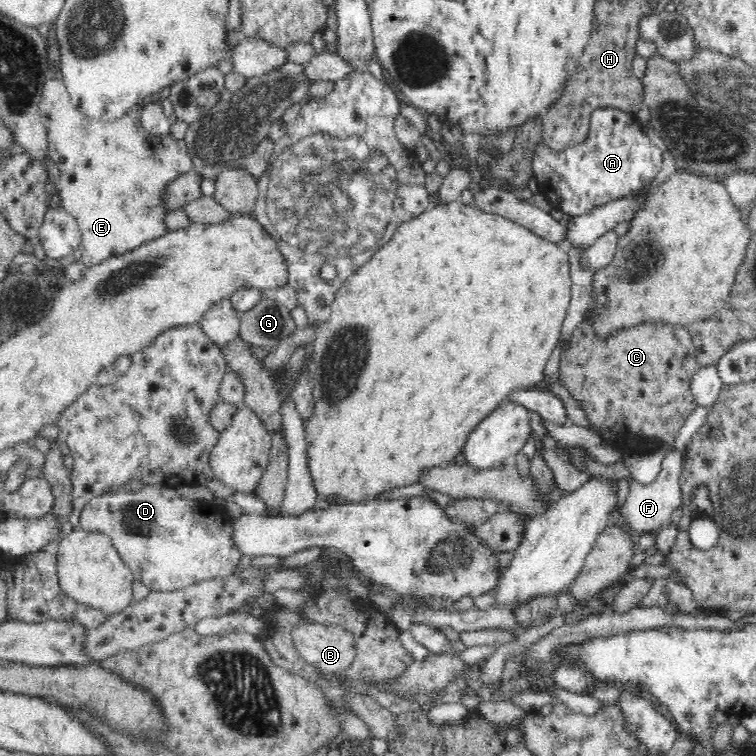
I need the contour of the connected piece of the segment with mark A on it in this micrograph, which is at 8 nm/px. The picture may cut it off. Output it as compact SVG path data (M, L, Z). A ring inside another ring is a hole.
M598 106L592 111L586 142L568 147L564 151L556 151L543 144L541 140L532 156L532 170L533 176L538 181L539 193L546 197L552 208L559 209L566 215L578 217L644 189L660 172L662 154L664 151L650 141L635 114L614 106Z

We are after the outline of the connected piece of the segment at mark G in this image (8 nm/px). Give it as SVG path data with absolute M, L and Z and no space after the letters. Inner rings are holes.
M264 295L254 308L239 313L239 338L250 346L272 350L297 329L290 309Z

